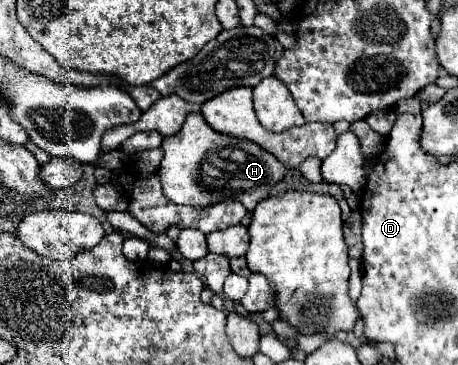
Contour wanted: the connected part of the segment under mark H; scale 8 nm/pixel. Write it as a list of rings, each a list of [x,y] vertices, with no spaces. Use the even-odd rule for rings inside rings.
[[[200,113],[188,115],[180,133],[166,137],[160,147],[164,157],[158,177],[164,195],[176,205],[192,205],[202,209],[226,199],[234,199],[252,211],[258,201],[270,195],[272,187],[280,183],[286,173],[284,165],[280,165],[274,155],[262,151],[254,143],[226,137],[210,129]]]

